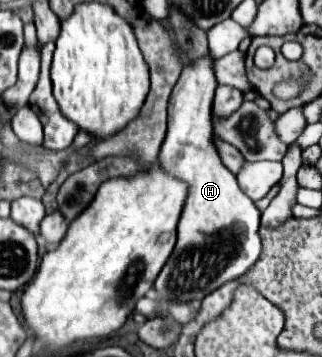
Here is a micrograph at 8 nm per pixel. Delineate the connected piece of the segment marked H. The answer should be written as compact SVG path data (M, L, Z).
M207 54L201 60L195 60L183 68L183 72L171 92L169 130L167 130L167 138L159 152L159 164L169 174L173 174L189 184L189 196L187 196L181 220L179 220L175 250L169 256L169 260L165 262L165 266L159 272L155 286L153 286L157 290L157 294L161 296L161 304L203 300L207 294L211 294L225 282L243 276L257 262L257 258L261 254L261 238L259 238L261 212L255 208L253 200L249 200L247 194L239 188L235 174L223 166L223 162L213 146L211 104L213 104L215 88L217 88L217 80L215 80L215 72L213 72L213 58L211 58L211 54Z

